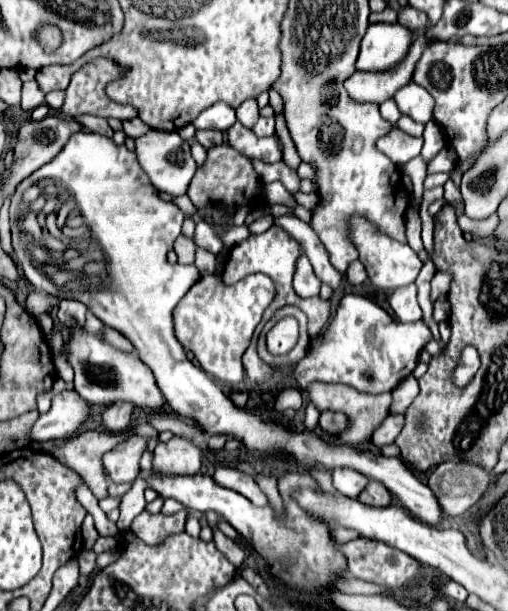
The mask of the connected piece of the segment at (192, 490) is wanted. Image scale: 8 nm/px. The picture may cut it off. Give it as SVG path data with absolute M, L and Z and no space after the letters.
M141 472L141 476L149 482L149 488L153 488L163 498L175 498L183 506L199 512L215 510L221 518L225 518L243 538L251 542L251 546L263 556L269 558L271 572L281 576L287 584L307 590L307 592L319 592L325 584L329 584L339 572L345 572L347 564L345 558L339 554L337 546L333 544L329 536L329 526L323 522L313 520L305 510L301 510L291 500L291 490L295 486L311 486L319 488L317 482L309 474L285 474L279 478L279 492L285 502L285 516L275 518L273 510L267 508L255 508L245 496L227 490L219 486L211 476L205 474L193 474L193 476L171 476L171 474L157 474L157 472Z

